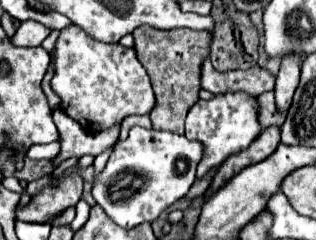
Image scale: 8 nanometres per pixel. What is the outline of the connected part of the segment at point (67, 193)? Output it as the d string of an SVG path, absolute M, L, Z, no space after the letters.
M67 172L59 184L45 186L25 208L17 208L17 220L25 222L49 222L69 206L75 206L83 192L83 178L79 172Z

